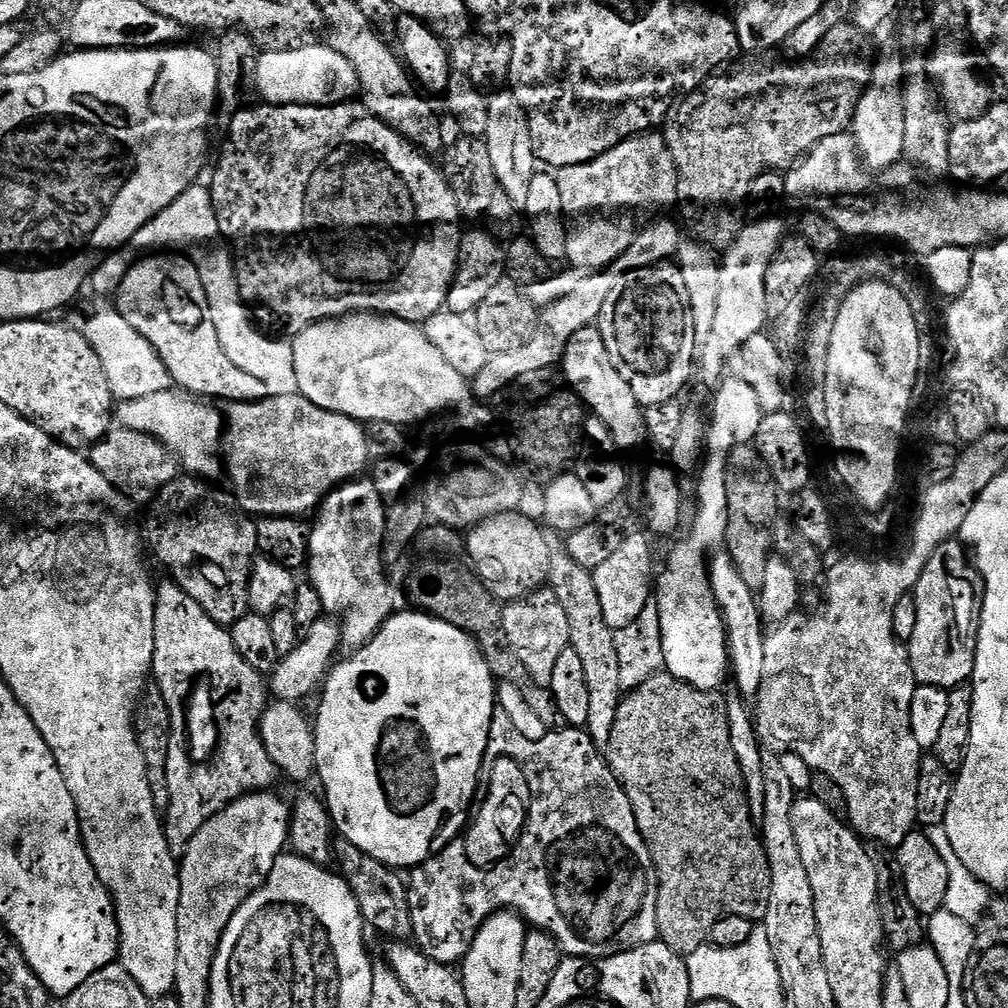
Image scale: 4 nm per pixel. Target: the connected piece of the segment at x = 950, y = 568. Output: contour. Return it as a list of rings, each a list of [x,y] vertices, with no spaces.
[[[959,539],[947,540],[934,550],[915,586],[914,595],[918,606],[918,626],[914,626],[914,634],[906,647],[917,685],[951,690],[969,683],[976,665],[984,579],[970,559],[969,549]]]

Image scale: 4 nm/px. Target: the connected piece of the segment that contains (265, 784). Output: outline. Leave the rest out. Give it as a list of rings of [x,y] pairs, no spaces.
[[[165,578],[161,584],[155,585],[156,590],[156,609],[154,610],[154,658],[152,659],[151,675],[156,676],[154,681],[155,687],[159,689],[162,698],[165,699],[166,707],[170,712],[170,740],[169,740],[169,758],[166,760],[166,786],[169,787],[169,796],[166,799],[168,809],[163,809],[162,823],[164,826],[164,837],[170,846],[170,850],[174,854],[183,854],[186,846],[194,838],[194,834],[198,834],[198,830],[202,830],[202,826],[210,818],[214,818],[222,809],[233,804],[238,798],[247,796],[250,792],[259,792],[268,790],[273,787],[278,770],[274,766],[274,762],[270,758],[270,754],[266,754],[266,746],[260,737],[260,719],[264,716],[264,710],[270,703],[269,685],[266,683],[265,677],[254,670],[254,666],[250,666],[247,662],[242,662],[242,654],[238,654],[238,650],[234,650],[234,642],[232,641],[231,631],[225,625],[214,622],[214,618],[210,618],[210,614],[206,614],[206,610],[202,610],[202,606],[198,606],[198,602],[194,602],[194,598],[190,598],[182,586],[178,586],[175,580]]]

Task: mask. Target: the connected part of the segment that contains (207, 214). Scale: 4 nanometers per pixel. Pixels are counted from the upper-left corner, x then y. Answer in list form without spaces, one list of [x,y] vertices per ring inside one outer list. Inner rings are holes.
[[[189,185],[170,206],[158,213],[155,218],[136,232],[128,243],[129,248],[119,248],[110,252],[92,269],[88,279],[100,298],[111,297],[120,287],[125,275],[137,261],[136,254],[155,250],[175,250],[192,261],[199,270],[199,278],[206,293],[206,302],[210,311],[210,320],[218,333],[218,342],[222,350],[238,370],[246,370],[262,386],[266,386],[269,396],[294,396],[298,393],[298,373],[294,370],[294,350],[291,343],[279,344],[260,334],[254,327],[248,314],[247,303],[238,290],[235,259],[231,249],[223,244],[218,226],[217,214],[213,209],[212,193],[209,187]],[[130,249],[136,253],[133,254]],[[145,251],[145,252],[144,252]]]

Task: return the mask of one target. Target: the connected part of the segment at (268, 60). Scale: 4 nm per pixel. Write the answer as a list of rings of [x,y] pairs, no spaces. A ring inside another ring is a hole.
[[[321,42],[302,50],[261,51],[256,61],[254,88],[269,104],[342,104],[359,93],[360,79],[347,58]]]

